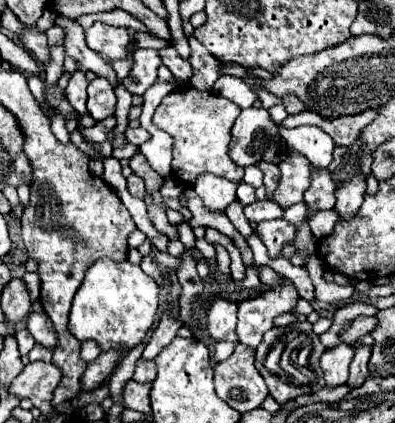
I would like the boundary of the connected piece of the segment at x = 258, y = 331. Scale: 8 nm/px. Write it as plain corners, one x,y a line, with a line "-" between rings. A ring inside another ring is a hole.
287,279
285,285
279,285
271,291
265,291
255,301
241,301
239,303
239,323
237,323
237,337
243,345
257,347
265,331
273,327
273,319
283,313
291,313
299,295
293,283

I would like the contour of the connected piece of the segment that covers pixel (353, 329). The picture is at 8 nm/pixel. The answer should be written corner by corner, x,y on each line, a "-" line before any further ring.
357,317
357,319
351,323
351,327
343,333
343,341
345,341
345,343
355,343
355,341
361,339
363,335
373,333
373,329
377,329
377,325
379,325
377,317

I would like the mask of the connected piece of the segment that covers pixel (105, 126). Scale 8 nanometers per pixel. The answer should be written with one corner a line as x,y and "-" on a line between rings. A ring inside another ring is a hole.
107,117
105,121
99,121
93,127
84,129
81,134
89,145
95,145
95,143
103,143
107,139
107,131
113,127
115,127
115,117

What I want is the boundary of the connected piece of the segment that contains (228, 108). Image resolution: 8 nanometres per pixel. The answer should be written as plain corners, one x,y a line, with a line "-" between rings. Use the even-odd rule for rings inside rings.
185,87
173,91
163,99
153,115
153,123
173,137
173,173
175,177
185,183
193,185
195,177
201,173
221,175
234,183
241,183
244,168
236,165
229,155
227,147
231,141
231,127
239,115
239,105
233,101
213,95
211,91
199,91
193,87

